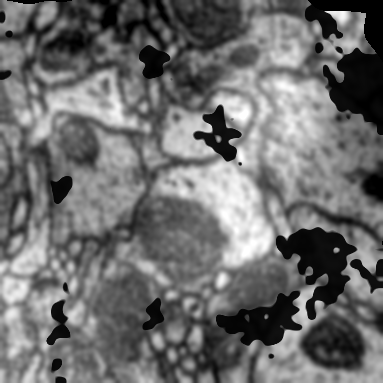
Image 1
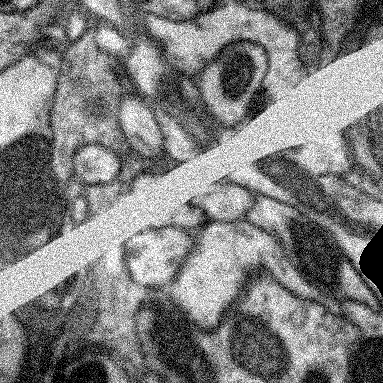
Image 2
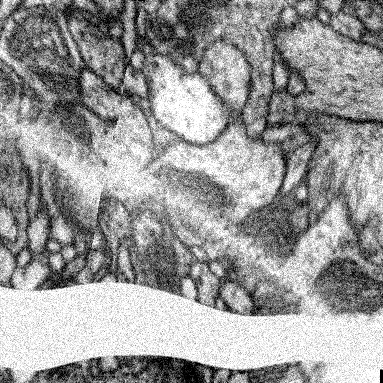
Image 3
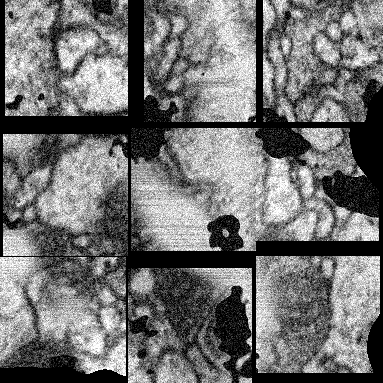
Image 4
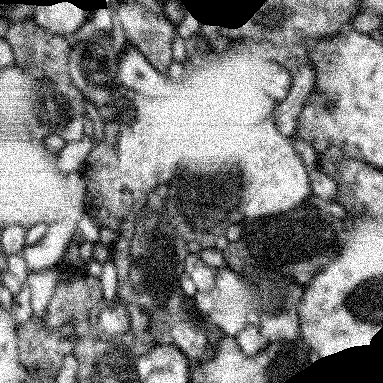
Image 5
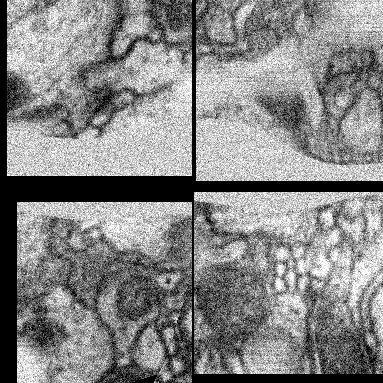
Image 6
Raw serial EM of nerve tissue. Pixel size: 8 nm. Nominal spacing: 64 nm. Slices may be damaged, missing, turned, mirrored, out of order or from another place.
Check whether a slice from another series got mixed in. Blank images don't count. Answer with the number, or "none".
2

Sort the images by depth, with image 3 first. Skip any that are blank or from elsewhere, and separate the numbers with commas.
3, 5, 1, 4, 6

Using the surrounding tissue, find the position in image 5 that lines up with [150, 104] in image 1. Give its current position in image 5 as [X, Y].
[180, 74]

